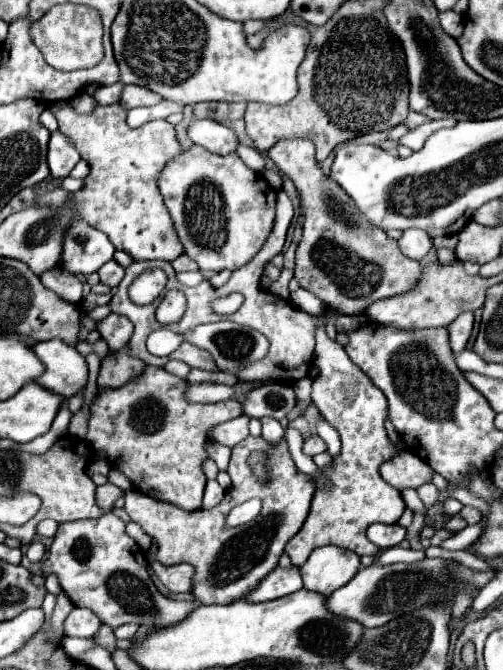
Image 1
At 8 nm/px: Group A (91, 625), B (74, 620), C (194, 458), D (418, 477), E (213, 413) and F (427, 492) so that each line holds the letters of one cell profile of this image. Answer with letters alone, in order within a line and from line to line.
A B
C E
D
F

